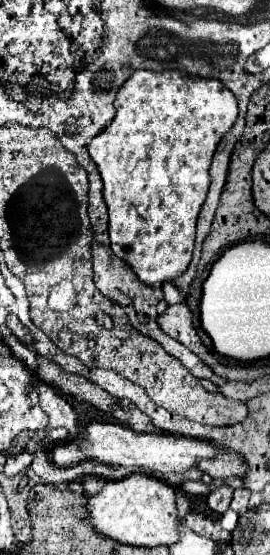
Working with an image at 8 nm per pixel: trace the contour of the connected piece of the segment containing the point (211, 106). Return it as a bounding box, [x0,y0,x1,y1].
[88,70,238,288]

